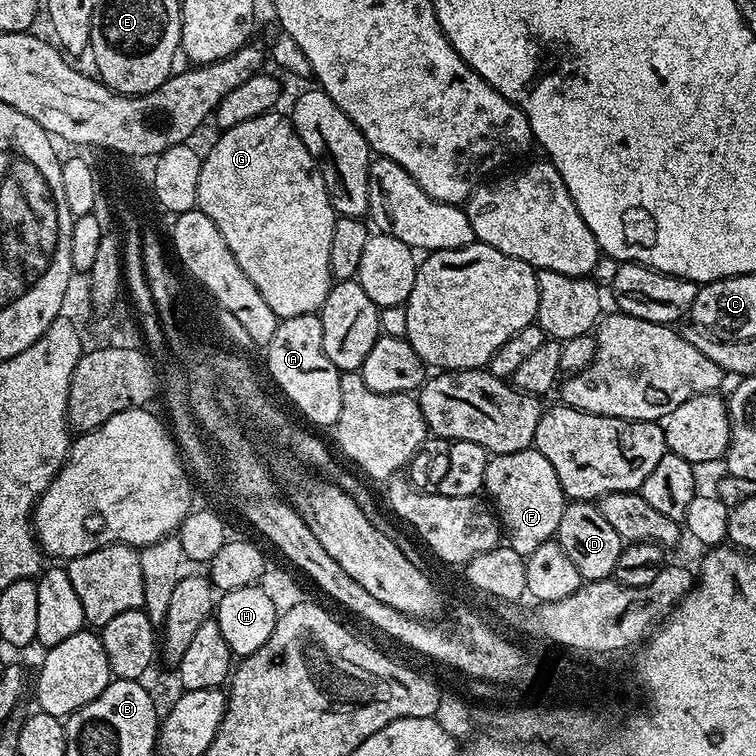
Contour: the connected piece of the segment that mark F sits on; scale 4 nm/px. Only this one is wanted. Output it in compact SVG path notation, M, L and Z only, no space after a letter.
M535 447L493 455L486 466L483 491L492 495L495 515L507 539L508 536L512 539L510 547L520 556L527 558L542 542L555 537L566 497L554 474L554 466Z

